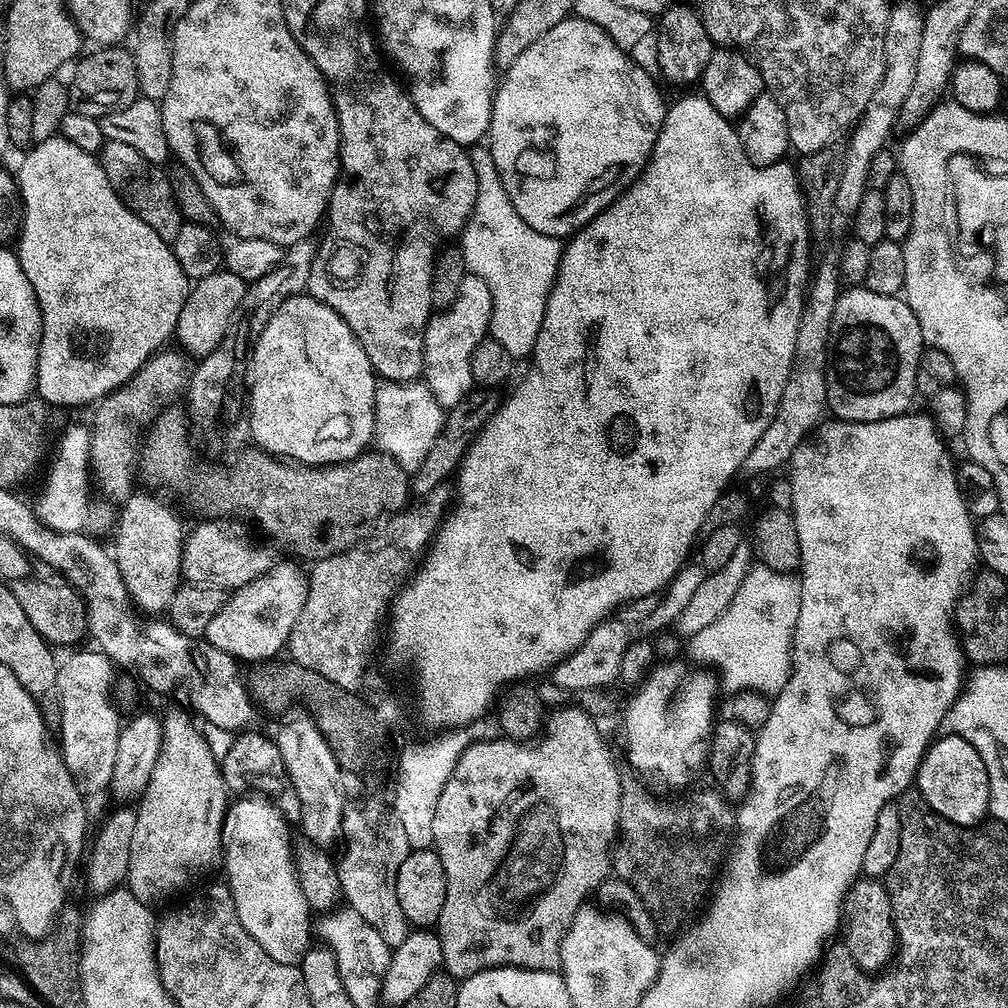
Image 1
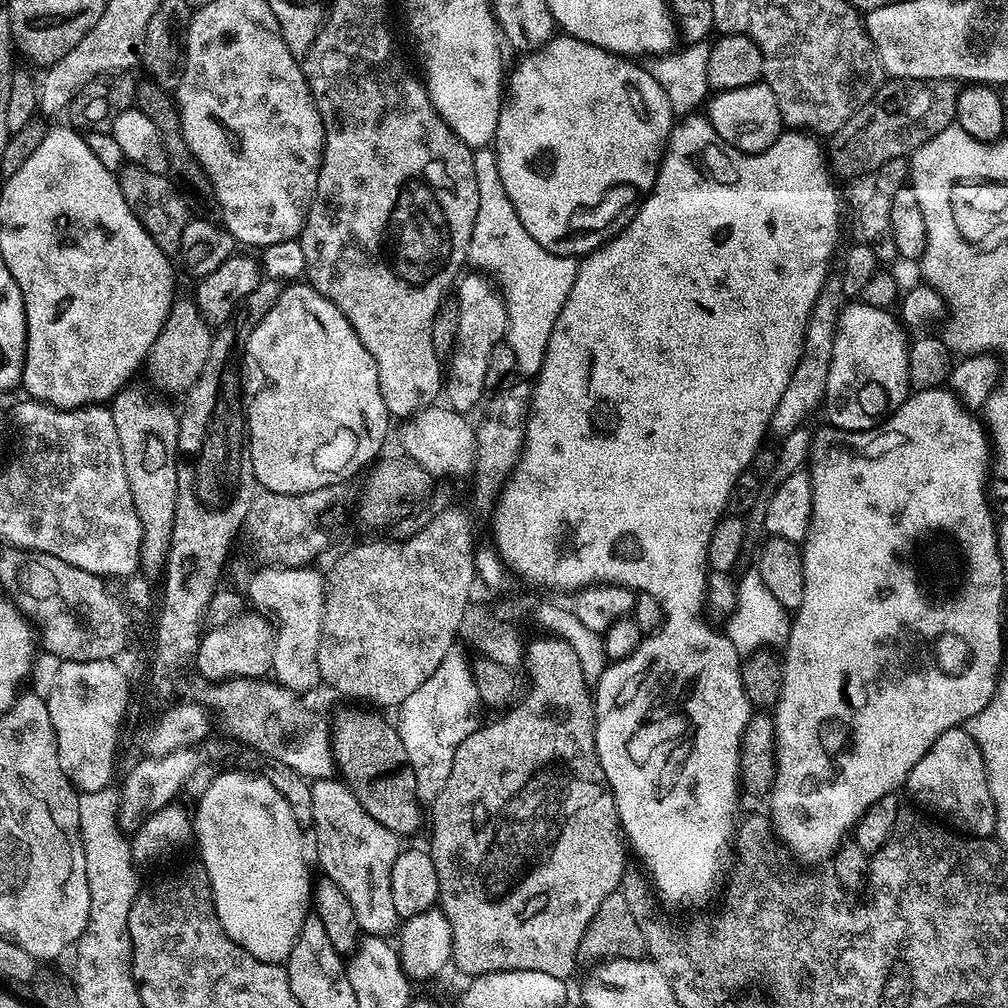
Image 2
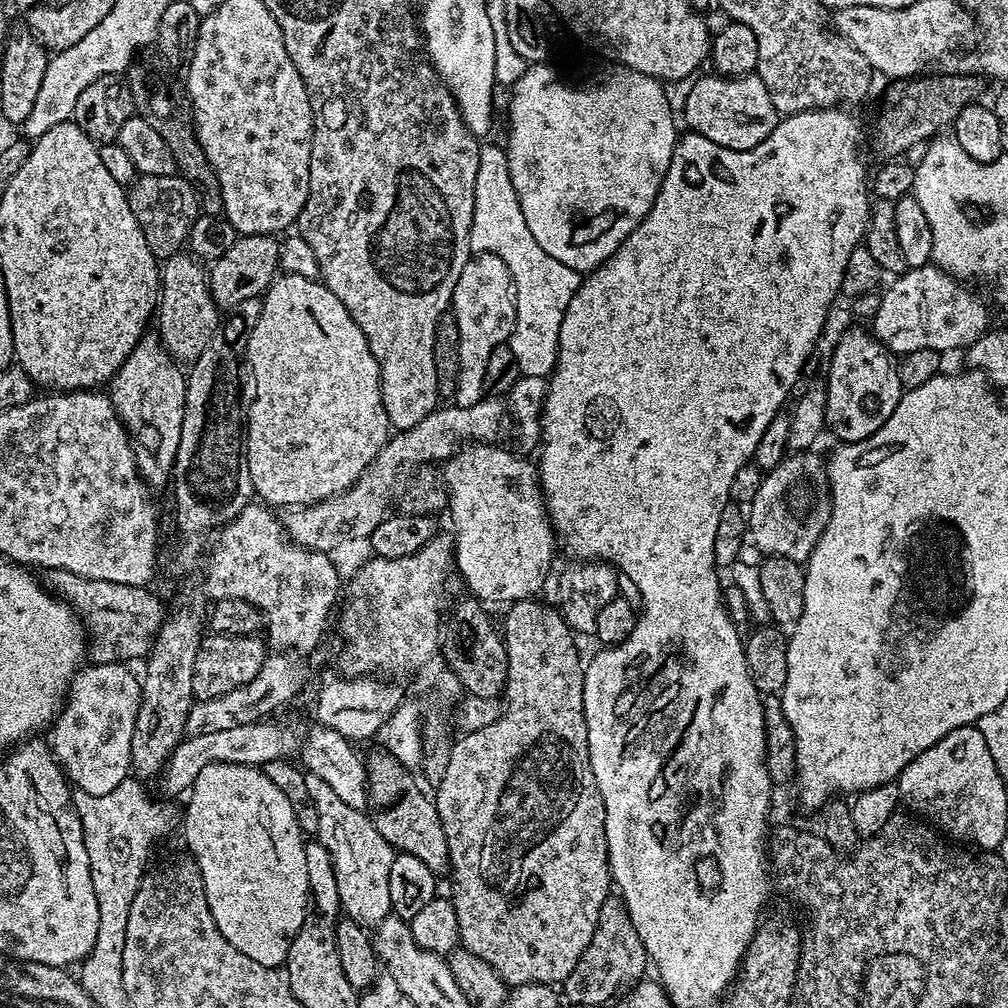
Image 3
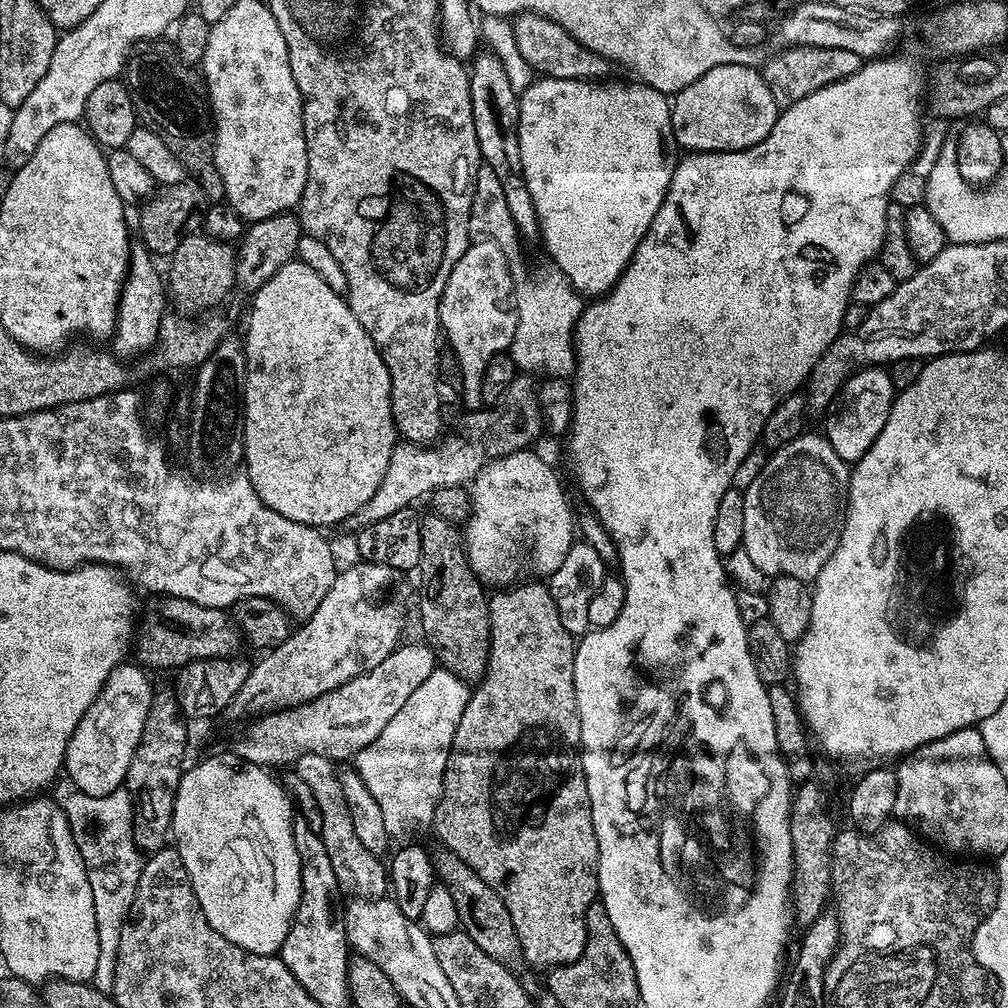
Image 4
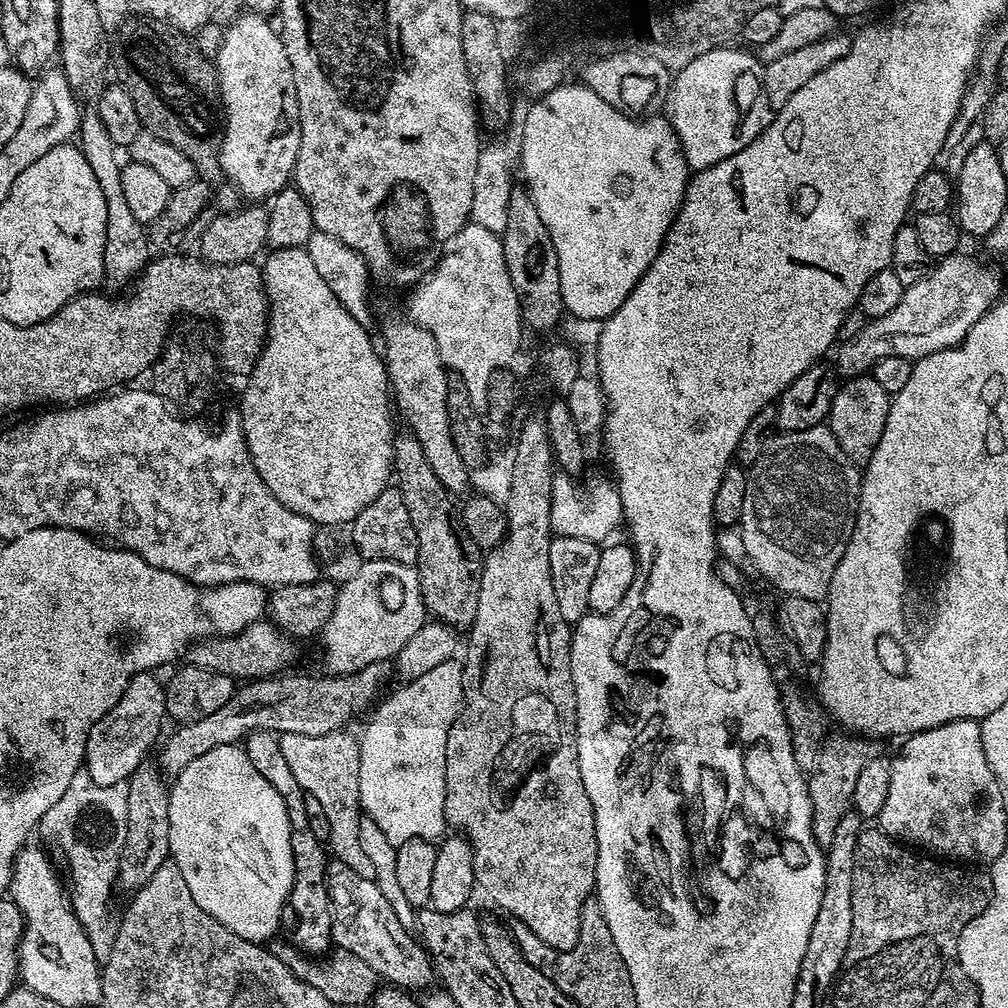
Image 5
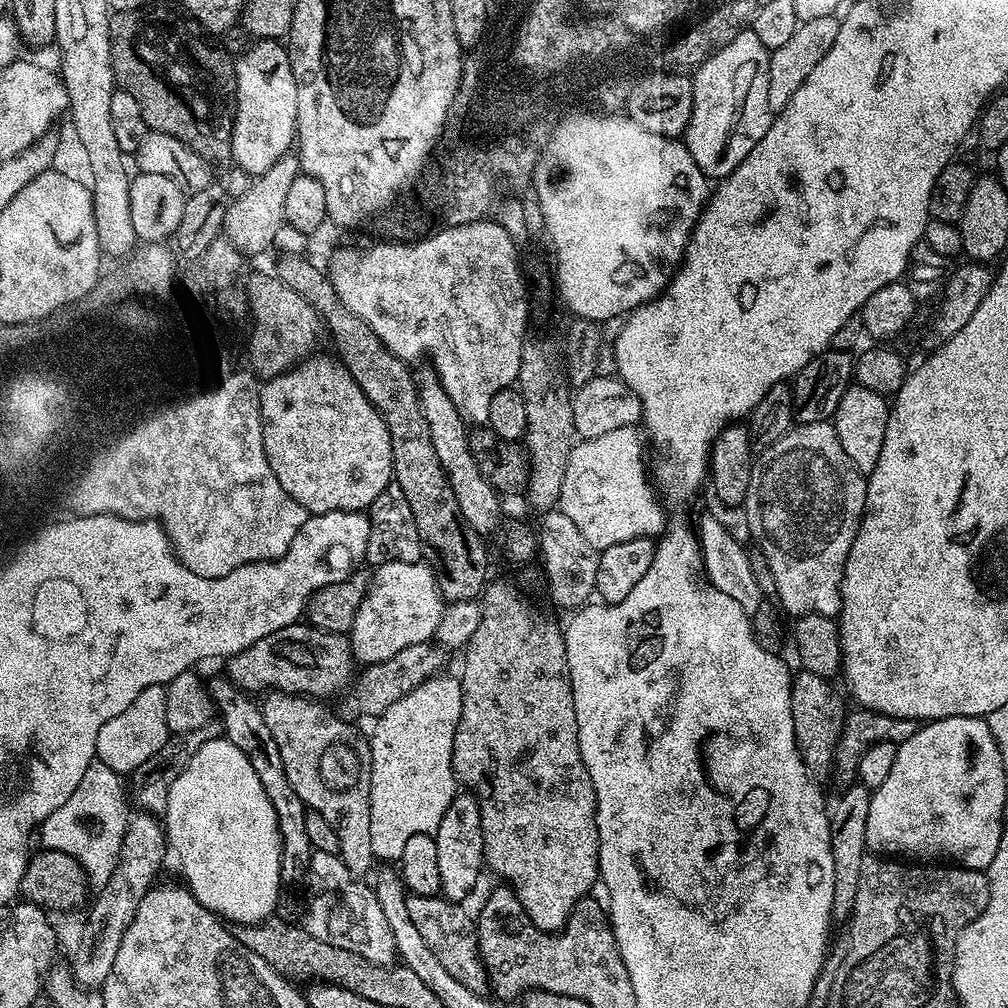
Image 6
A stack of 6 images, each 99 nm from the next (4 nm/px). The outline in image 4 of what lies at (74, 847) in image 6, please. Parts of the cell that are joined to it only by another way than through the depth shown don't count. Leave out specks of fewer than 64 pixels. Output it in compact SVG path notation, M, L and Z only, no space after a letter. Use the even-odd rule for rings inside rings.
M64 778L55 785L54 799L70 822L74 842L82 854L82 862L90 878L90 890L94 894L94 918L98 918L98 970L94 970L91 983L101 990L108 990L114 982L122 926L130 914L145 861L134 842L132 796L123 786L105 796L91 796L78 790L72 780Z

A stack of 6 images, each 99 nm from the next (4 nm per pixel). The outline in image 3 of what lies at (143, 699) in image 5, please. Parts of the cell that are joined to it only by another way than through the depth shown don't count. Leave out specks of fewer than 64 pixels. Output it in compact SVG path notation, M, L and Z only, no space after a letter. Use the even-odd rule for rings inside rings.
M94 664L81 667L68 687L64 707L51 725L52 754L64 770L65 776L79 791L86 794L110 794L118 782L129 779L132 767L130 738L134 738L134 722L138 718L141 681L128 664Z

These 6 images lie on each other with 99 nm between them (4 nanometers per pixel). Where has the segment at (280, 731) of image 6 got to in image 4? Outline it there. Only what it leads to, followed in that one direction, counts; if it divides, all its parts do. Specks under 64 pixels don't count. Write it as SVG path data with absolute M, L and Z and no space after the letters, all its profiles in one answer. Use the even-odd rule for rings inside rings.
M305 754L297 758L294 771L314 790L314 799L322 810L320 837L330 850L330 862L334 862L334 874L338 874L341 889L352 898L380 898L389 891L388 869L379 855L366 849L354 832L353 819L343 798L337 765L322 754ZM383 861L383 862L382 862ZM349 892L349 893L348 893Z

